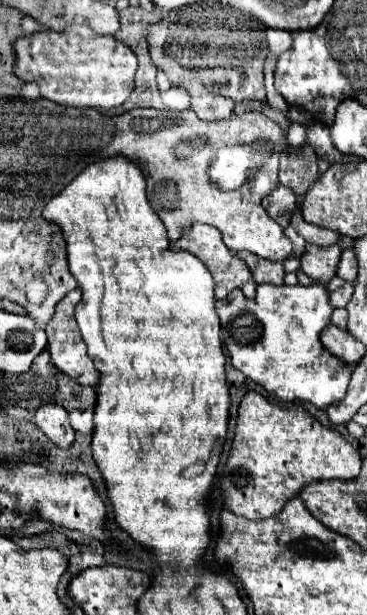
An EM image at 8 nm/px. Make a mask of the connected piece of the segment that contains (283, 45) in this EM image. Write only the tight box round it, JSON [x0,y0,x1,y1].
[266,28,292,57]

